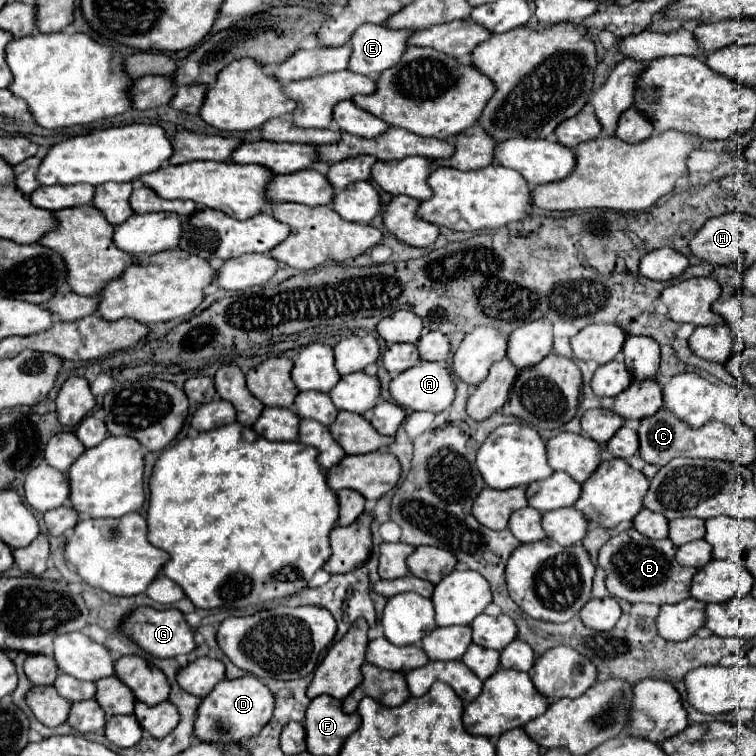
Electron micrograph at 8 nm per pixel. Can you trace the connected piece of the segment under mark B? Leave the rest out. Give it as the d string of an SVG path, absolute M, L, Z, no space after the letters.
M636 529L618 533L600 549L598 565L606 571L606 587L628 603L678 603L690 597L690 583L696 573L694 567L682 567L676 561L676 545L670 539L648 539Z

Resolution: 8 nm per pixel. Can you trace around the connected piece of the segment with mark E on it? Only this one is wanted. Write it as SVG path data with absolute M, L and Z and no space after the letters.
M384 25L358 27L350 37L352 55L348 69L358 75L376 77L400 61L408 37L410 33L392 33L390 29L384 29Z

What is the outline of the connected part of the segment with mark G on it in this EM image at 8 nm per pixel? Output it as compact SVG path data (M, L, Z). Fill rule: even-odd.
M138 607L122 625L122 631L128 633L144 651L152 653L154 657L176 657L176 655L188 655L196 649L194 643L194 629L186 623L184 613L178 609L152 609L152 607Z

